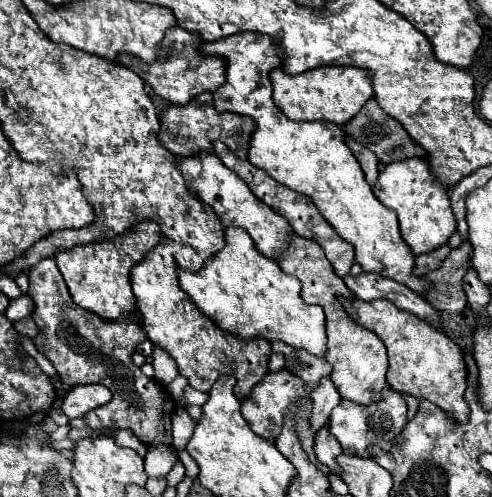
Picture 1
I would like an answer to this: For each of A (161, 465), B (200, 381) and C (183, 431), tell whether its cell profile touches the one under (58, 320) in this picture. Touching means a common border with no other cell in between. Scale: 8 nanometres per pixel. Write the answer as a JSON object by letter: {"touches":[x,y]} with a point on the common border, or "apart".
{"A":{"touches":[159,445]},"B":{"touches":[142,323]},"C":{"touches":[171,426]}}

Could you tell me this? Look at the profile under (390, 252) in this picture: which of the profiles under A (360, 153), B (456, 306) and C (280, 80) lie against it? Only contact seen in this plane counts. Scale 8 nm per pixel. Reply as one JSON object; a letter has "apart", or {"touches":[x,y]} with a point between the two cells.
{"A":{"touches":[358,161]},"B":{"touches":[427,287]},"C":{"touches":[286,115]}}

